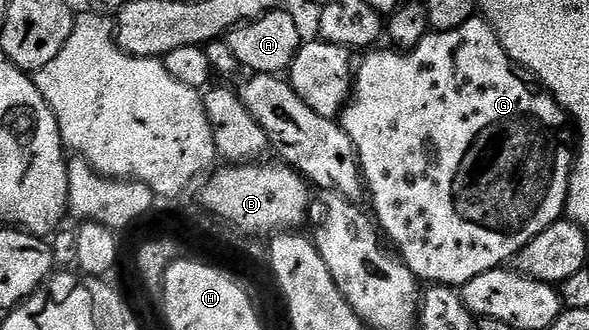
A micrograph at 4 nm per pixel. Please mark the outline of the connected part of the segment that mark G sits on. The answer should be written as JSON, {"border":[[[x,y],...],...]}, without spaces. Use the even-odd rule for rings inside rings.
{"border":[[[482,16],[470,18],[461,24],[461,28],[429,32],[421,44],[417,44],[417,48],[406,52],[394,48],[379,49],[372,49],[360,66],[358,63],[353,74],[351,100],[344,106],[341,115],[343,131],[349,136],[355,146],[355,155],[359,157],[359,169],[363,172],[363,185],[369,198],[371,194],[370,209],[374,221],[386,241],[396,246],[394,249],[398,257],[415,273],[420,283],[462,288],[469,280],[473,280],[473,276],[481,276],[481,272],[497,270],[510,263],[521,252],[521,248],[529,244],[529,240],[564,217],[573,165],[573,134],[569,129],[569,115],[555,103],[553,95],[532,74],[516,64],[509,52],[501,48],[501,40],[497,40],[493,28]]]}

